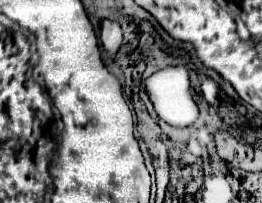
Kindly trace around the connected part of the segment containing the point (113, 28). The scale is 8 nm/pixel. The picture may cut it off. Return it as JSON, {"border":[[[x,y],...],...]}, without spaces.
{"border":[[[103,19],[101,21],[101,45],[109,53],[115,53],[121,45],[121,39],[123,39],[123,31],[121,31],[119,23],[111,21],[111,19]]]}

